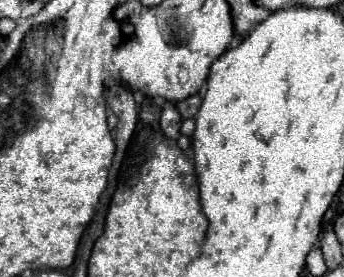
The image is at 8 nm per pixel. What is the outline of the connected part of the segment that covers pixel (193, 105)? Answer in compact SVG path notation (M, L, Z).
M195 92L195 94L179 100L175 106L177 106L179 112L183 114L183 118L195 118L195 114L197 114L197 110L199 110L199 106L201 106L201 94Z

